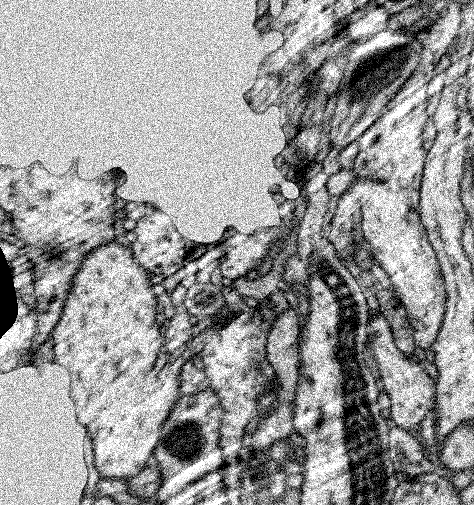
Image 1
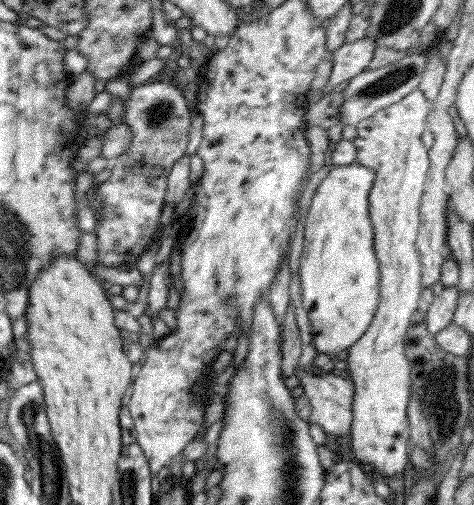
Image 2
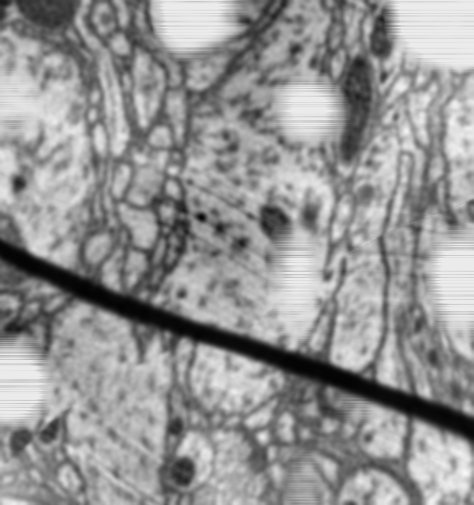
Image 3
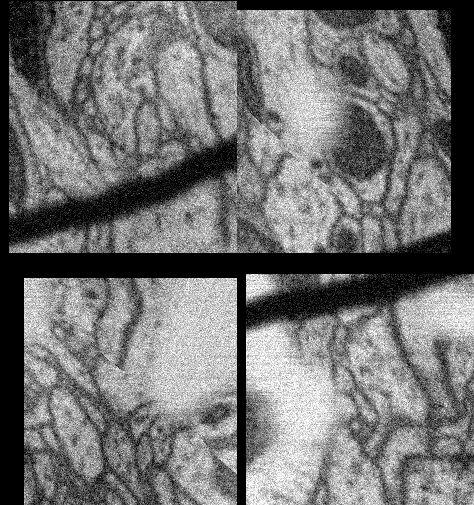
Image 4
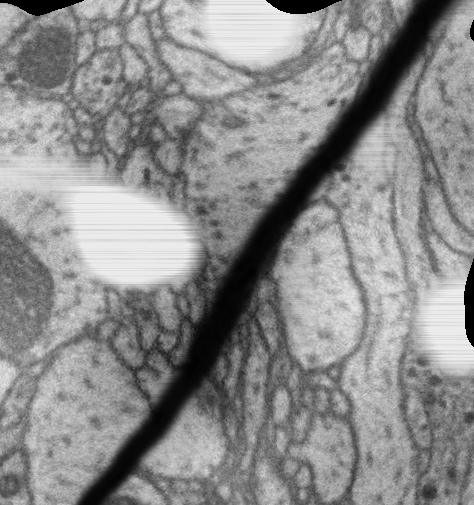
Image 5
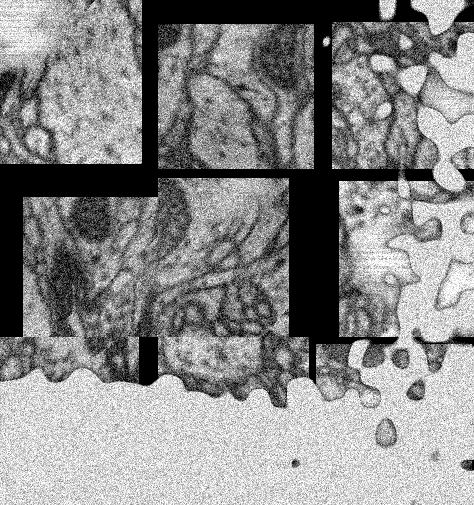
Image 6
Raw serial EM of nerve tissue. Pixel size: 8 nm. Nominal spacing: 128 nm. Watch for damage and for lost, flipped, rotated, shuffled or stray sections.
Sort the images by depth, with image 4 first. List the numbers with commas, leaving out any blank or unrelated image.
4, 1, 2, 5, 3, 6

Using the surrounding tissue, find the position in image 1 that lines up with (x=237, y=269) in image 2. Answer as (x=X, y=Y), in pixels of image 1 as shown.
(x=272, y=267)

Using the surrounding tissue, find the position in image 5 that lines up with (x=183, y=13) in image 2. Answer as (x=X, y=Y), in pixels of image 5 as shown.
(x=157, y=70)

